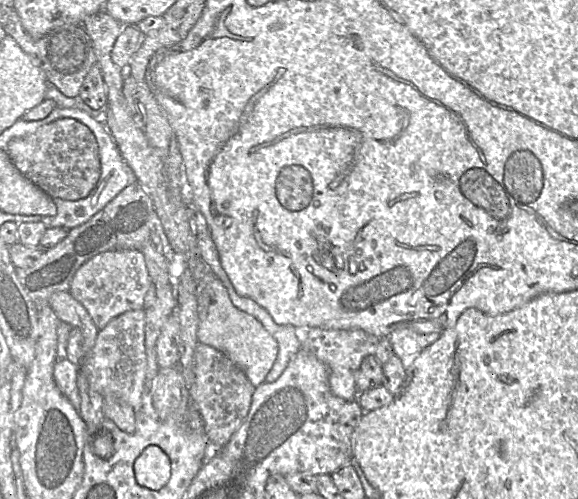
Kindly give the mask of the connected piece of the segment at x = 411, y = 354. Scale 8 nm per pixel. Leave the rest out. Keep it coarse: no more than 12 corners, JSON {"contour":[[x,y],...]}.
{"contour":[[409,328],[388,339],[406,370],[440,333]]}

